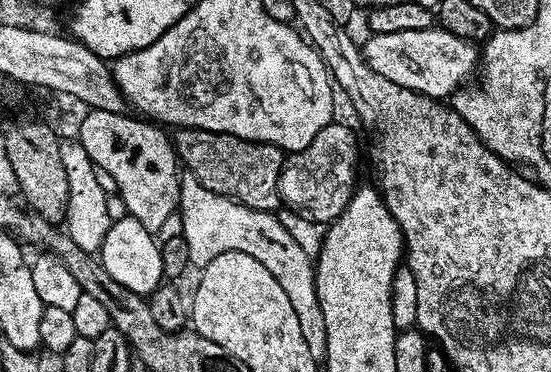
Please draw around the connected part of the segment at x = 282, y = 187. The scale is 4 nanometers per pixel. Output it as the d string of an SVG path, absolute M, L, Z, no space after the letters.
M332 123L321 127L321 132L318 133L317 139L313 139L313 143L309 143L309 147L290 154L284 160L283 172L279 176L279 196L284 206L296 211L302 211L315 221L330 223L336 221L341 215L341 211L345 211L349 199L356 191L357 180L355 181L355 176L358 173L359 145L355 142L354 131L347 125Z

